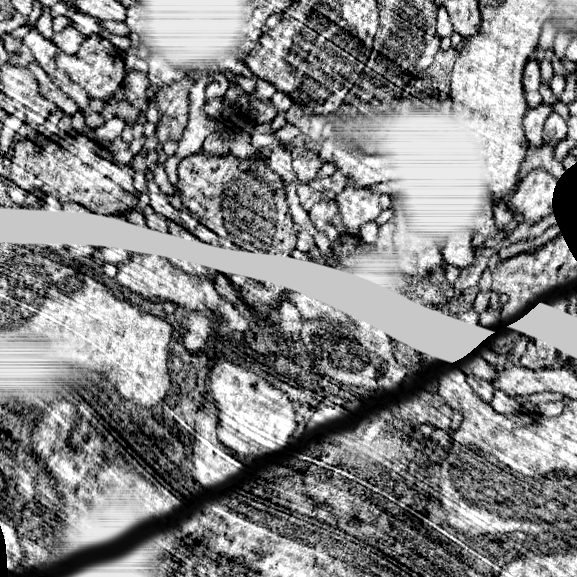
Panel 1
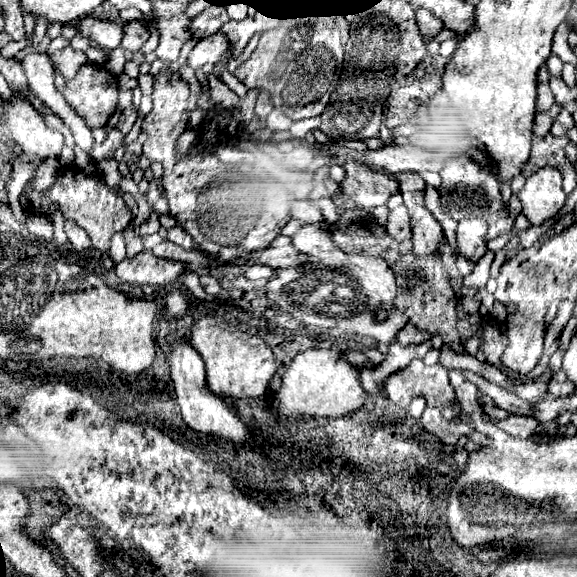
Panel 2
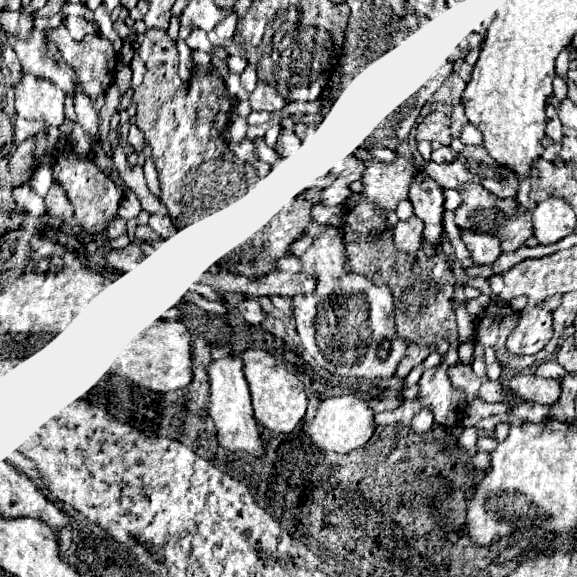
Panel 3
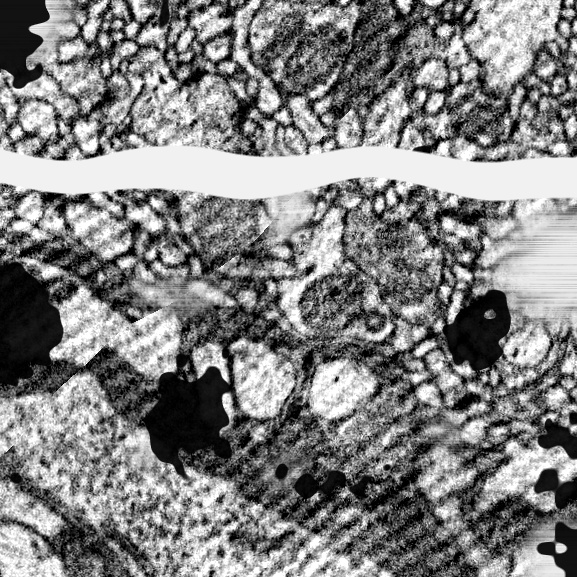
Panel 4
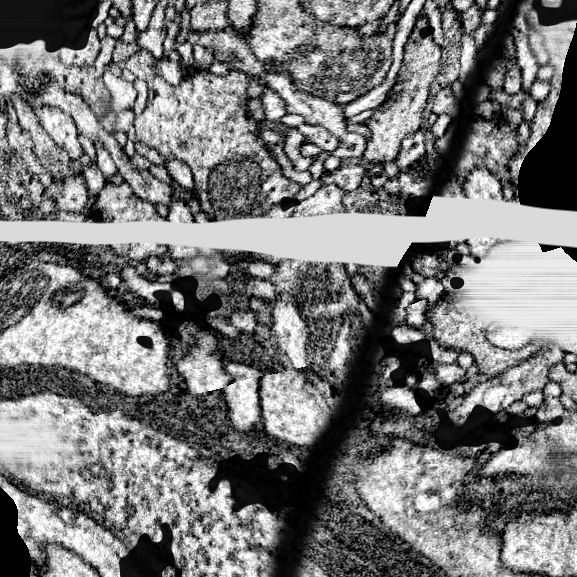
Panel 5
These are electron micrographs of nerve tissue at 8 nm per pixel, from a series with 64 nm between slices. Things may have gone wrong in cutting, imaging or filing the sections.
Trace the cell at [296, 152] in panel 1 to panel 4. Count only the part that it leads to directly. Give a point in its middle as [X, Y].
[293, 139]

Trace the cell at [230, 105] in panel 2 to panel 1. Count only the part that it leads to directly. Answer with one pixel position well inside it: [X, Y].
[248, 85]

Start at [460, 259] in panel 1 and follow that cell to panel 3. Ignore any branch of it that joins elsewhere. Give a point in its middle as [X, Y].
[484, 248]

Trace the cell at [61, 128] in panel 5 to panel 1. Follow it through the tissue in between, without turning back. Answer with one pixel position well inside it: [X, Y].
[18, 84]

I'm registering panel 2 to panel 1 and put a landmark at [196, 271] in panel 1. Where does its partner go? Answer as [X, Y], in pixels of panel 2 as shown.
[175, 255]

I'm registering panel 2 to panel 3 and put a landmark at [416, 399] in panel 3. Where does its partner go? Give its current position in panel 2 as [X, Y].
[414, 375]

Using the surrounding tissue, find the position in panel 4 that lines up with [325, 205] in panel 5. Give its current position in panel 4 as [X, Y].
[331, 231]

